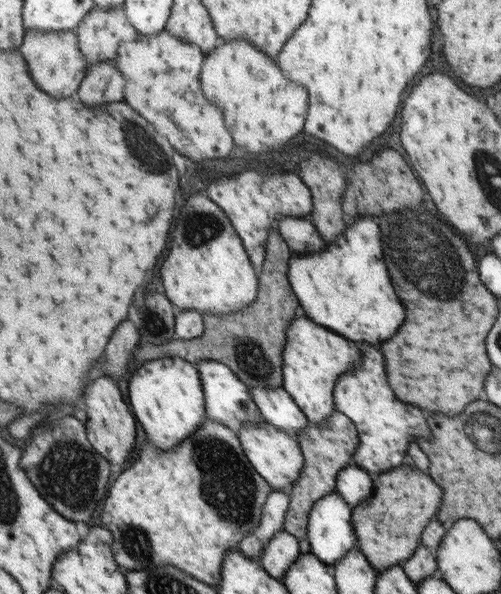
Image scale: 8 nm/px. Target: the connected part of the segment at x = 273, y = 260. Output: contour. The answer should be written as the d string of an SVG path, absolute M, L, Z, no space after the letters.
M277 229L269 230L269 237L268 237L268 244L265 245L265 261L264 264L261 265L260 269L260 288L257 289L257 297L256 300L251 302L248 306L242 307L241 309L235 310L234 312L229 312L226 314L203 314L202 316L202 324L203 324L203 331L202 334L199 337L193 338L192 340L183 340L177 338L176 329L173 328L173 333L167 333L167 335L171 335L169 339L165 339L163 343L151 343L151 341L147 341L147 339L151 339L151 333L145 333L145 341L141 341L141 345L137 347L137 349L132 350L132 355L135 354L133 357L135 357L135 363L143 363L145 359L141 359L141 355L143 351L145 351L145 357L158 357L158 359L163 359L163 357L183 357L185 361L193 361L194 364L199 363L199 360L205 361L219 361L223 363L223 365L227 366L229 370L231 370L246 386L249 388L254 387L261 387L265 386L266 388L276 388L282 385L282 351L283 346L286 340L285 337L285 328L288 324L288 321L290 319L293 319L293 316L295 315L295 308L299 306L299 299L296 298L296 295L292 293L291 289L291 283L288 281L287 271L289 267L289 260L292 259L291 250L288 248L287 243L284 242L284 239L280 236L280 233Z

